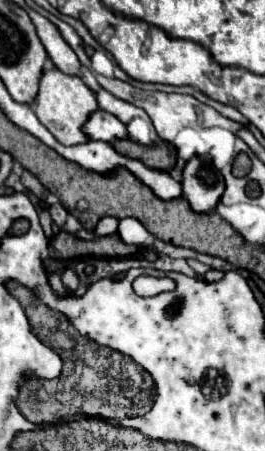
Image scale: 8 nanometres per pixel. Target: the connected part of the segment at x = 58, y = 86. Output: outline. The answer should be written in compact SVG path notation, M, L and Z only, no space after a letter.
M59 68L45 70L41 84L39 84L39 94L35 98L33 110L39 118L39 122L65 146L75 146L75 144L85 144L89 142L87 134L83 132L83 124L89 120L93 112L99 110L95 92L83 84L79 76L69 76L63 74Z

